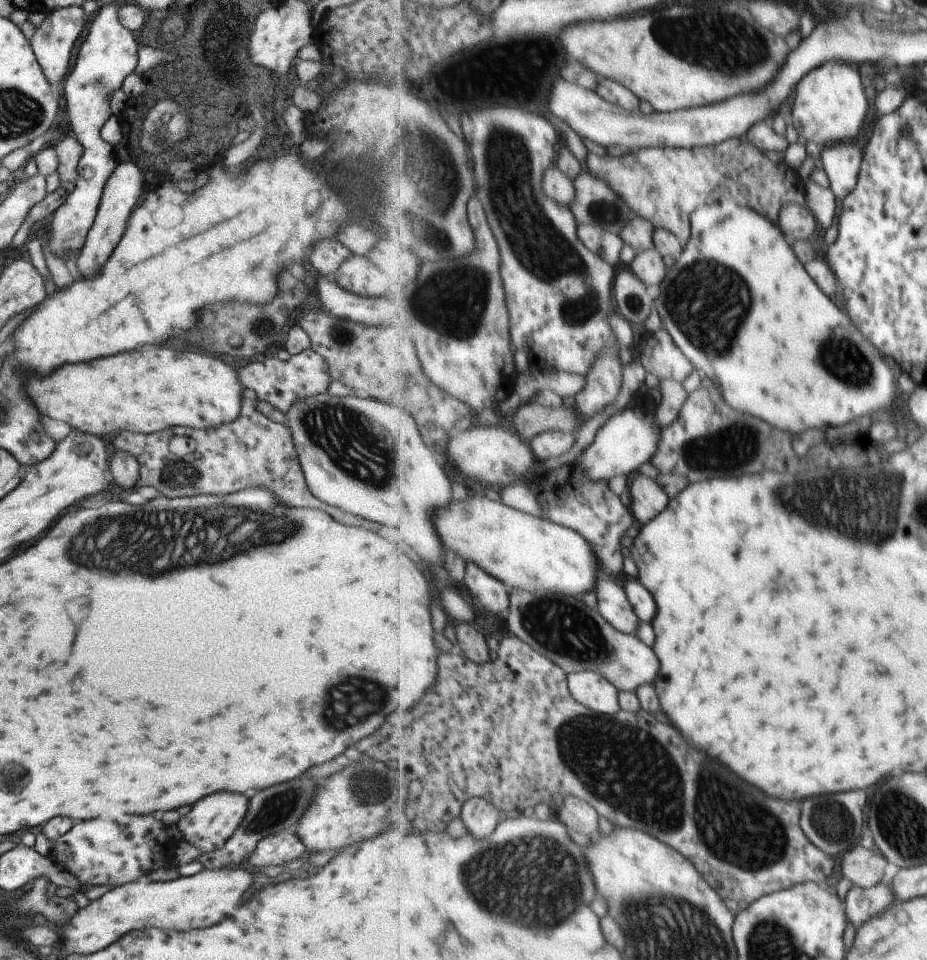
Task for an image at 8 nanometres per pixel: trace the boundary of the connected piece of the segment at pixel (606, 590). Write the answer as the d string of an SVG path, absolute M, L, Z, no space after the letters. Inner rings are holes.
M603 577L598 582L598 589L595 594L597 610L615 628L636 636L640 618L634 611L622 582L611 577Z

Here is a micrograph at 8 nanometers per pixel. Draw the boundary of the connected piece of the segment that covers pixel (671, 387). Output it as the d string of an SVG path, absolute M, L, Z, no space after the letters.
M671 378L659 379L658 390L661 398L659 405L655 406L655 415L663 430L679 416L690 394L681 381Z

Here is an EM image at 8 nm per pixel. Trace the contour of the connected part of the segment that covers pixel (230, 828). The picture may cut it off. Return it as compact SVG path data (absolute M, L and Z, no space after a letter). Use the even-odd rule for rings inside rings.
M215 792L211 796L205 796L197 800L187 816L183 816L179 822L170 826L173 835L178 841L190 842L193 846L199 847L202 852L208 853L223 846L223 843L235 832L241 824L247 810L247 798L243 794L233 792Z

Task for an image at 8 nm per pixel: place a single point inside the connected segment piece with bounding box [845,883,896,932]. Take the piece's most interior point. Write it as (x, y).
(862, 905)

